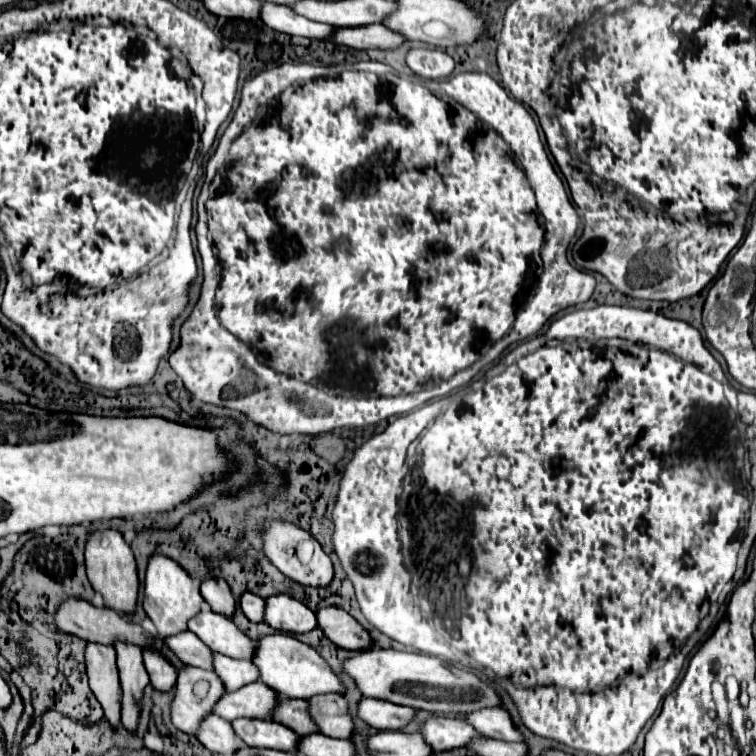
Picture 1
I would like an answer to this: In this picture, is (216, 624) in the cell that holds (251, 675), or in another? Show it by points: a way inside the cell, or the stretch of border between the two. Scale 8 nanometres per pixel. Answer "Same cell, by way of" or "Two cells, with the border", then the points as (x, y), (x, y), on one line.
Two cells, with the border (213, 653), (220, 653), (224, 656), (229, 656), (230, 658), (235, 658), (238, 660), (253, 661)

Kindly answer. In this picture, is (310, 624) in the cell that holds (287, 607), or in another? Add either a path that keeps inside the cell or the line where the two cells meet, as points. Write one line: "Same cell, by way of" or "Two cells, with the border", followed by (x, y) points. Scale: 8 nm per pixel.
Same cell, by way of (297, 615)

